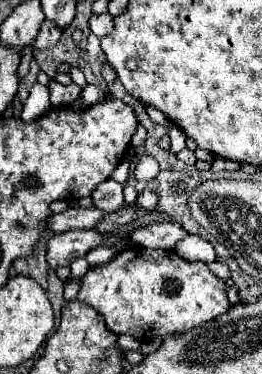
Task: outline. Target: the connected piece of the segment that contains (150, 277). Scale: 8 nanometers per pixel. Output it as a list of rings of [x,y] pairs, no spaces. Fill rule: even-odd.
[[[128,247],[120,251],[110,263],[92,267],[80,283],[78,299],[92,309],[96,309],[108,329],[116,335],[132,335],[136,339],[164,339],[166,335],[184,333],[192,327],[198,327],[204,321],[210,321],[218,315],[222,315],[230,303],[226,297],[226,285],[222,279],[210,273],[206,263],[190,263],[182,259],[176,251],[158,251],[158,249],[146,249],[146,247]]]

